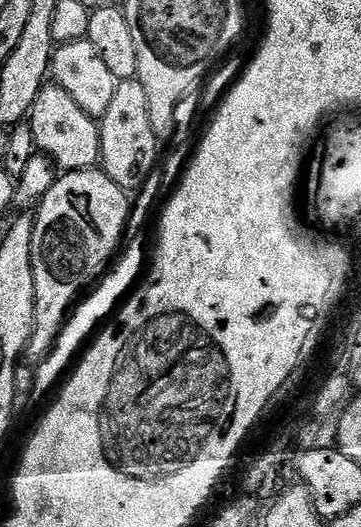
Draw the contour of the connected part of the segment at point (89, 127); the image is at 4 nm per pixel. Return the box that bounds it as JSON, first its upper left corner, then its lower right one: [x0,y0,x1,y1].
[30,82,100,173]

